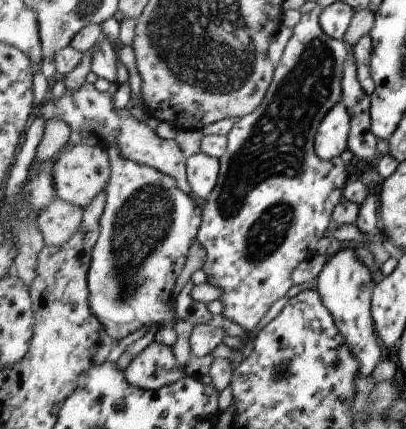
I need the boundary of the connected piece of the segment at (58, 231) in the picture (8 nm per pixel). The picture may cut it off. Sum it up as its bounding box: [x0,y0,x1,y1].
[38,197,84,247]

